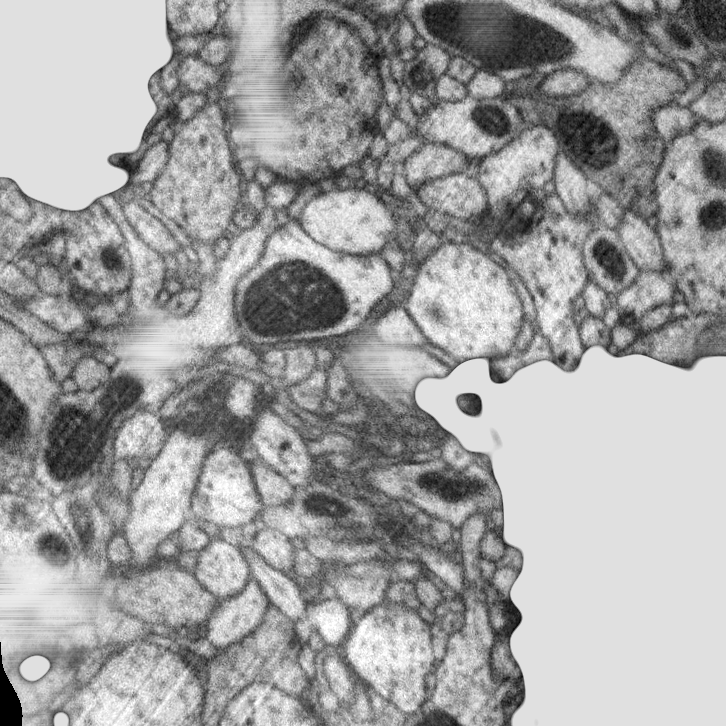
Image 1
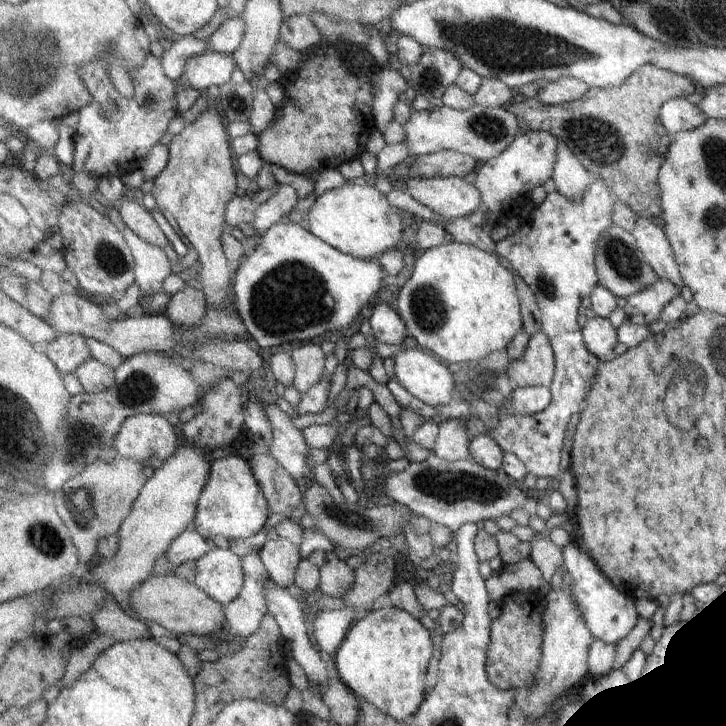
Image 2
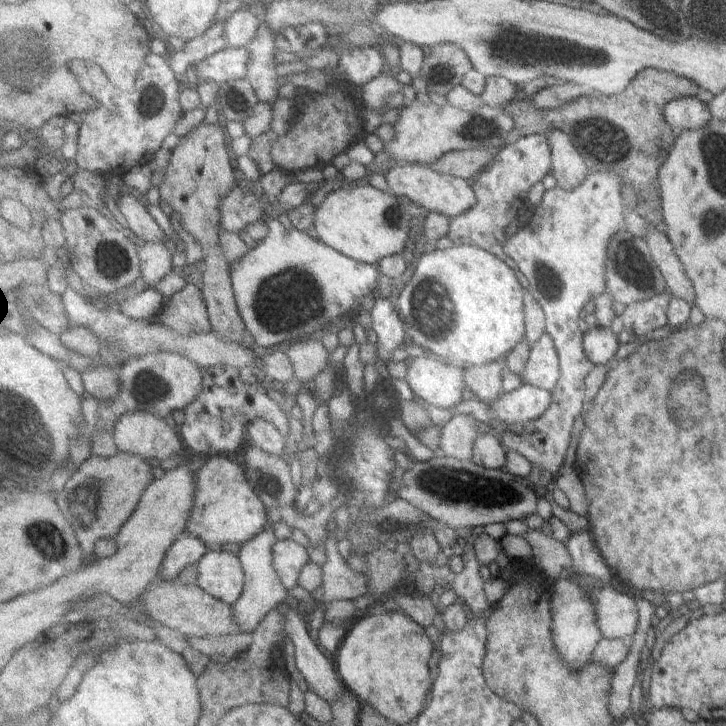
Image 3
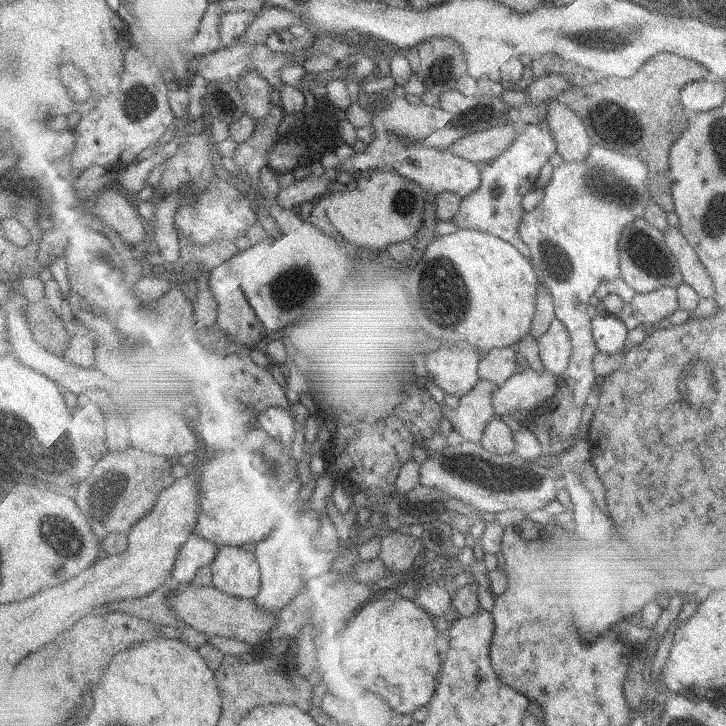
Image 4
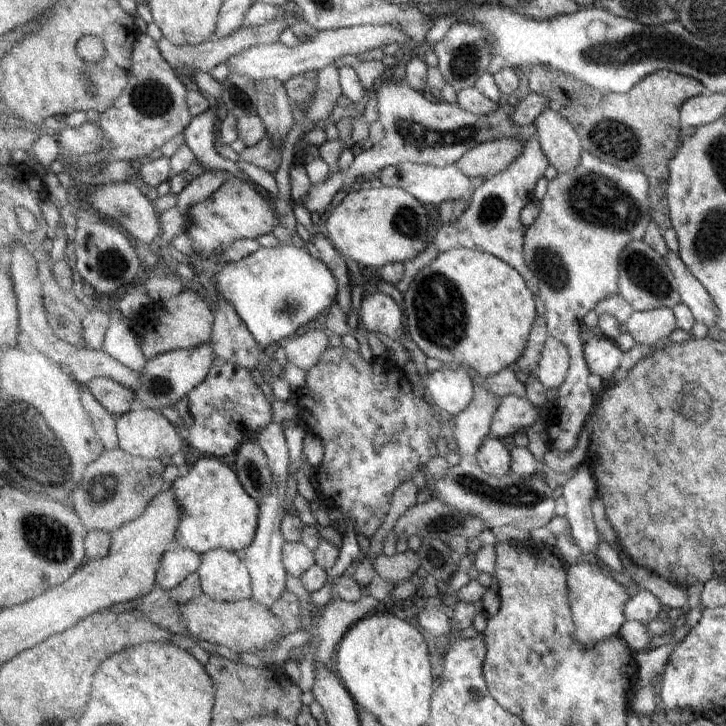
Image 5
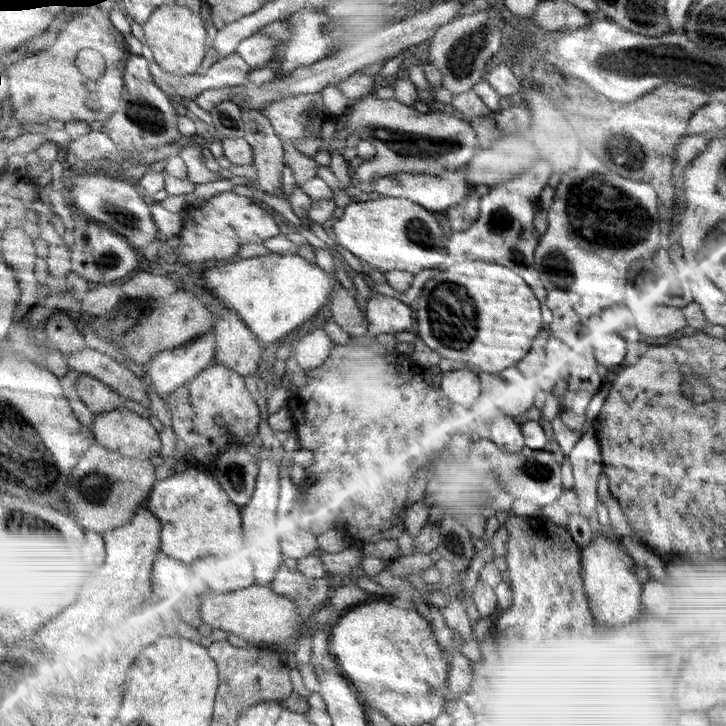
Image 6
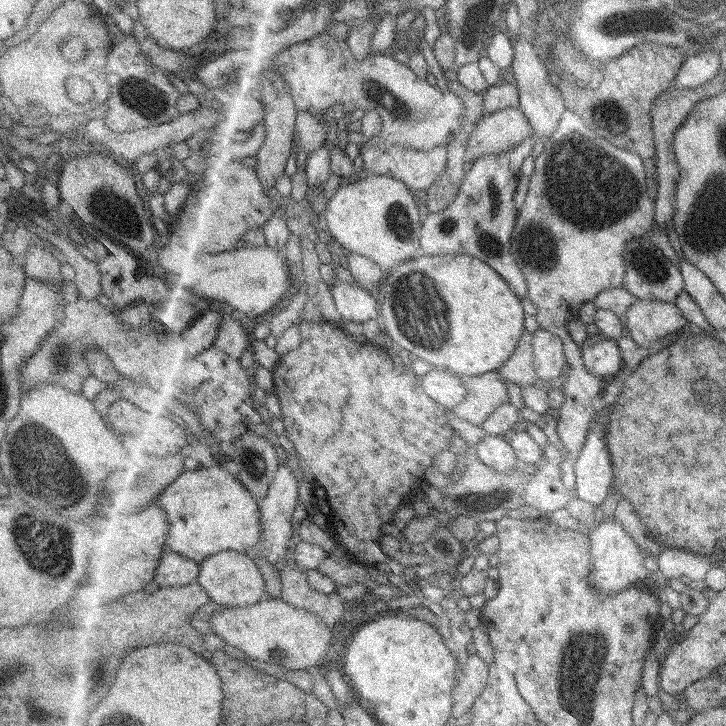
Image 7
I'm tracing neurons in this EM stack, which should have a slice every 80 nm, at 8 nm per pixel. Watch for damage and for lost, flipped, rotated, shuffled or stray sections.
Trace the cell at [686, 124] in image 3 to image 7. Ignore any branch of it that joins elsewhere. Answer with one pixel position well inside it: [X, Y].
[698, 70]

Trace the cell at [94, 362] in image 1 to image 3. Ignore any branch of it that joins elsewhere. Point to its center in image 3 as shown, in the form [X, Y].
[102, 383]

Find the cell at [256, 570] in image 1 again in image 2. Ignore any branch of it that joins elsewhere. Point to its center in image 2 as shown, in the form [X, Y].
[289, 615]

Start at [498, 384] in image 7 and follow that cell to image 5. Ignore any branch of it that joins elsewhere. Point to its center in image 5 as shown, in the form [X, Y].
[472, 427]

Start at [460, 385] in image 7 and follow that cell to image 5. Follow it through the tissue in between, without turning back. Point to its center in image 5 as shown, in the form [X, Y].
[452, 388]

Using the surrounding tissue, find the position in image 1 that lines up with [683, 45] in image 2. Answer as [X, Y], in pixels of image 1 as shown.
[682, 46]

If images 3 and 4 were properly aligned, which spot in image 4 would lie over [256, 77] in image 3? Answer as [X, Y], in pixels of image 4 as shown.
[242, 80]

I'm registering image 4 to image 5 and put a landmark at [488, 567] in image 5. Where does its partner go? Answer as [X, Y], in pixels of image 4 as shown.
[495, 551]

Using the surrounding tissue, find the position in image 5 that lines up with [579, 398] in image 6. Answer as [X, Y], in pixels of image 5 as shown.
[575, 420]

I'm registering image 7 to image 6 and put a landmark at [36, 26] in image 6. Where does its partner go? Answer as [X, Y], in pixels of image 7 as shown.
[13, 13]

